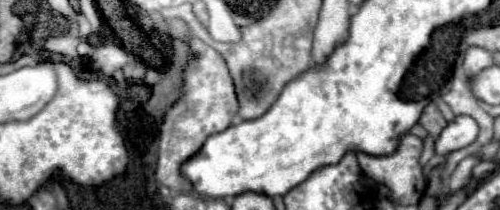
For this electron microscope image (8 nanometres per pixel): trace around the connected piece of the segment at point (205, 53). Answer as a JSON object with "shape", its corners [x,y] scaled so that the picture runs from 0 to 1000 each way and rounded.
{"shape":[[[380,186],[376,214],[388,281],[376,300],[376,329],[364,357],[368,367],[364,462],[328,548],[328,586],[320,605],[320,700],[312,786],[316,871],[340,890],[352,919],[388,919],[384,871],[360,824],[364,776],[384,738],[392,738],[420,643],[460,605],[476,538],[476,462],[468,433],[468,386],[460,376],[460,338],[444,262],[436,262],[436,243],[428,243],[400,186]]]}

